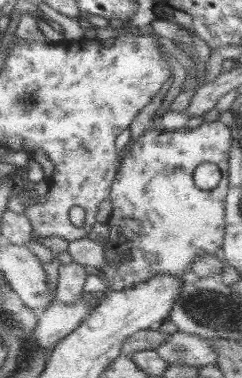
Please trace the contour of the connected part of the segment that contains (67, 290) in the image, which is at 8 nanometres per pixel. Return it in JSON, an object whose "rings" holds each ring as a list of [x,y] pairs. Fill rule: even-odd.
{"rings":[[[72,263],[69,265],[61,264],[59,267],[59,280],[54,301],[58,303],[76,303],[84,292],[84,280],[88,273],[84,271],[86,265]]]}

